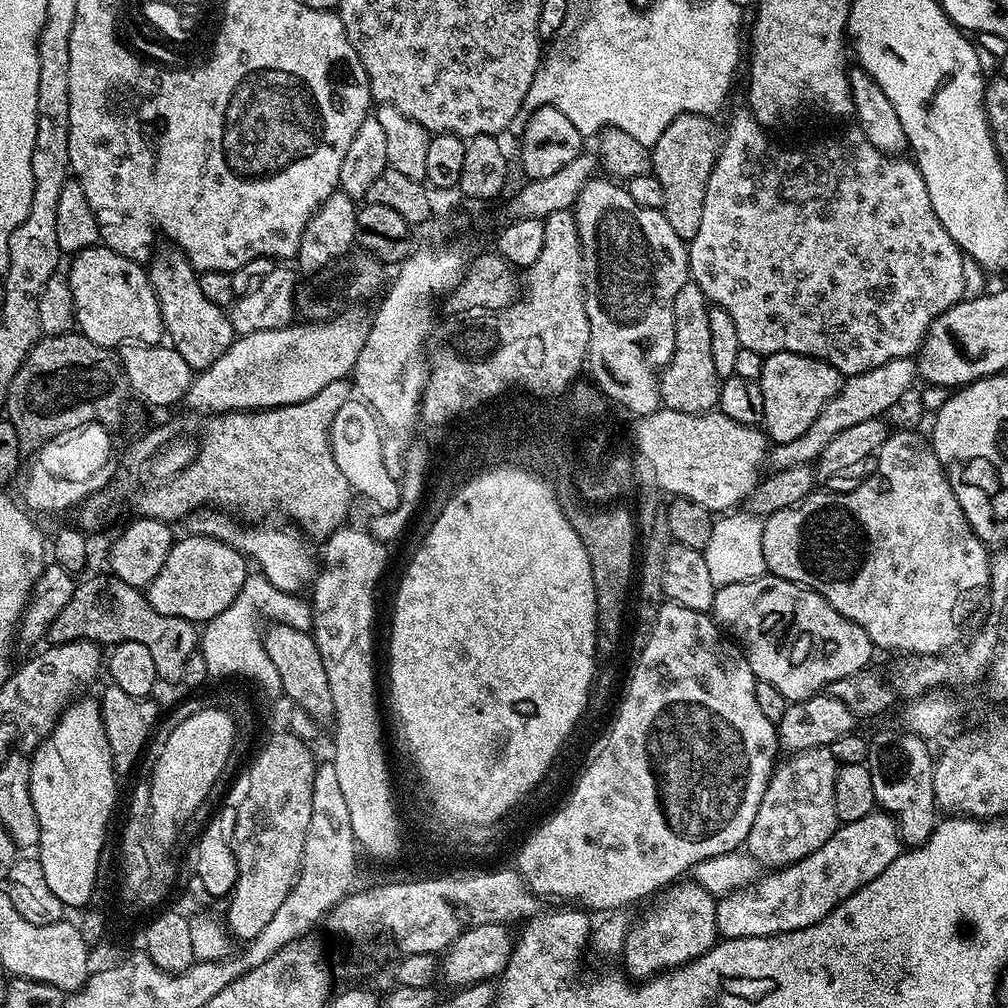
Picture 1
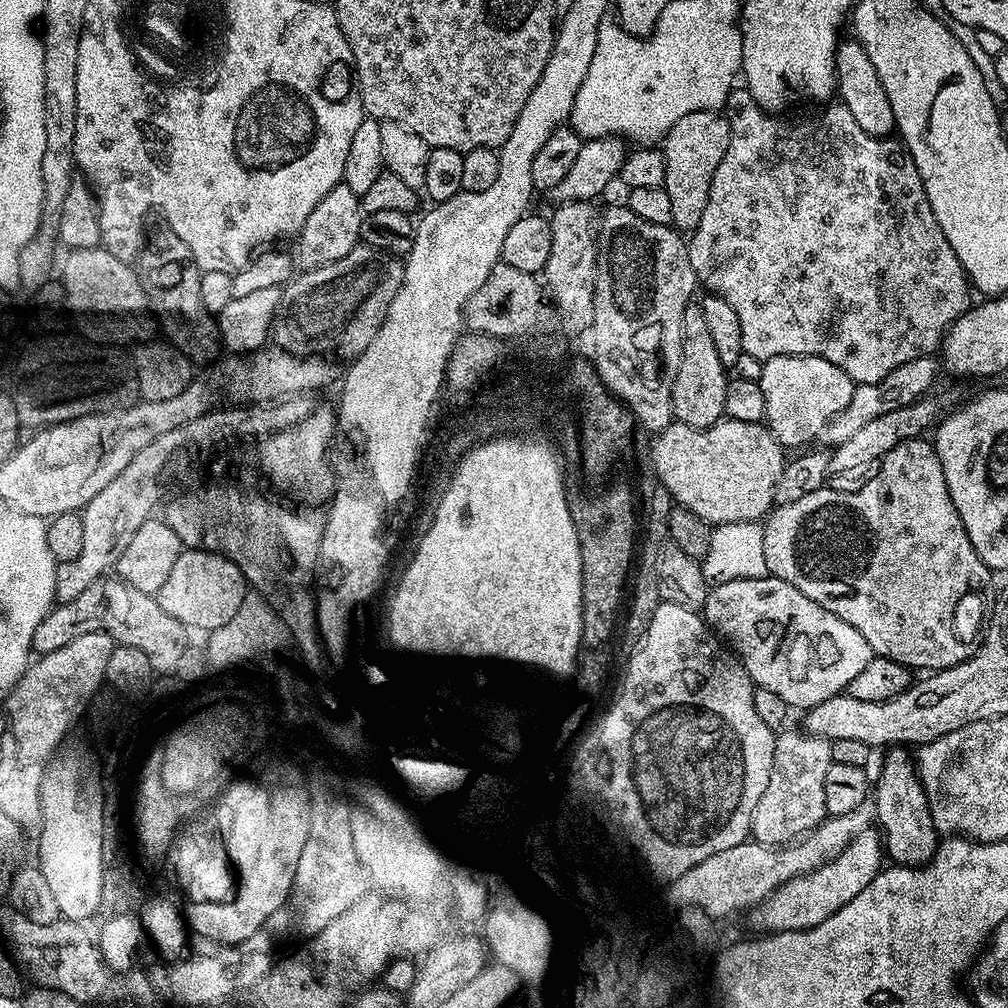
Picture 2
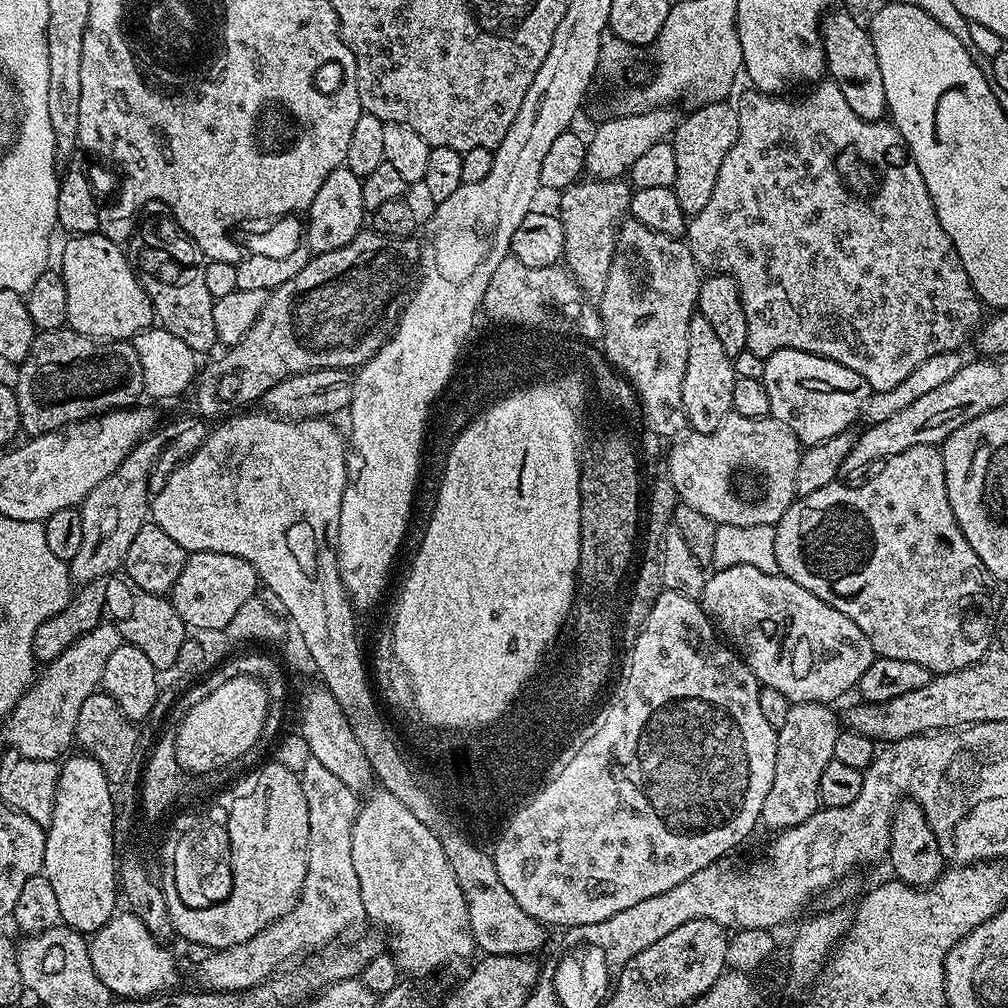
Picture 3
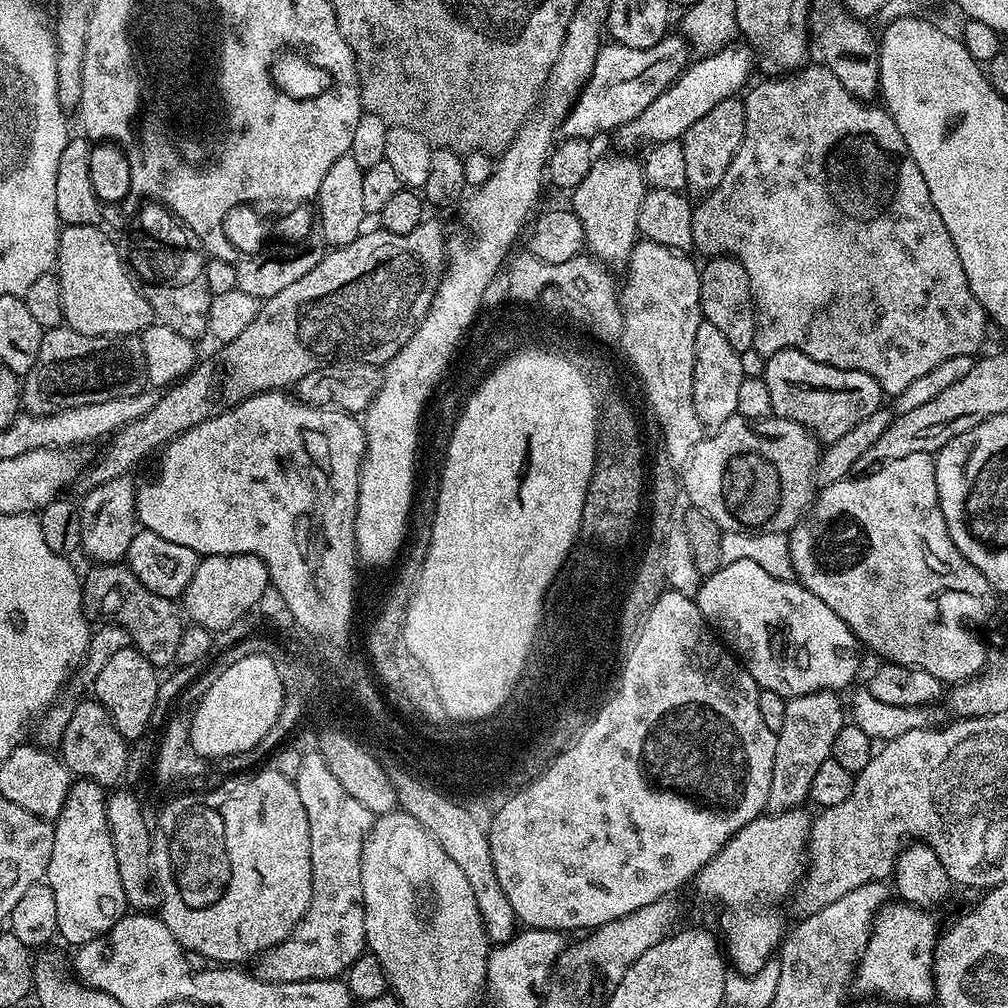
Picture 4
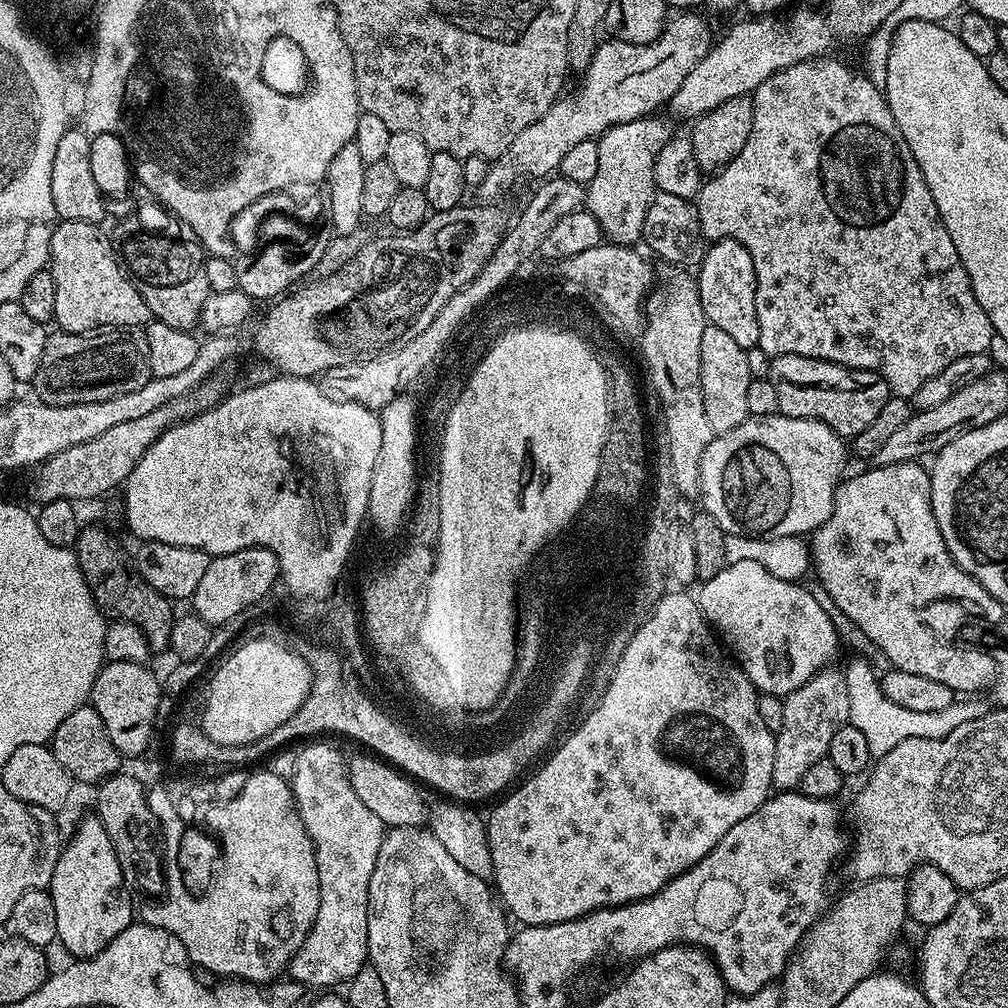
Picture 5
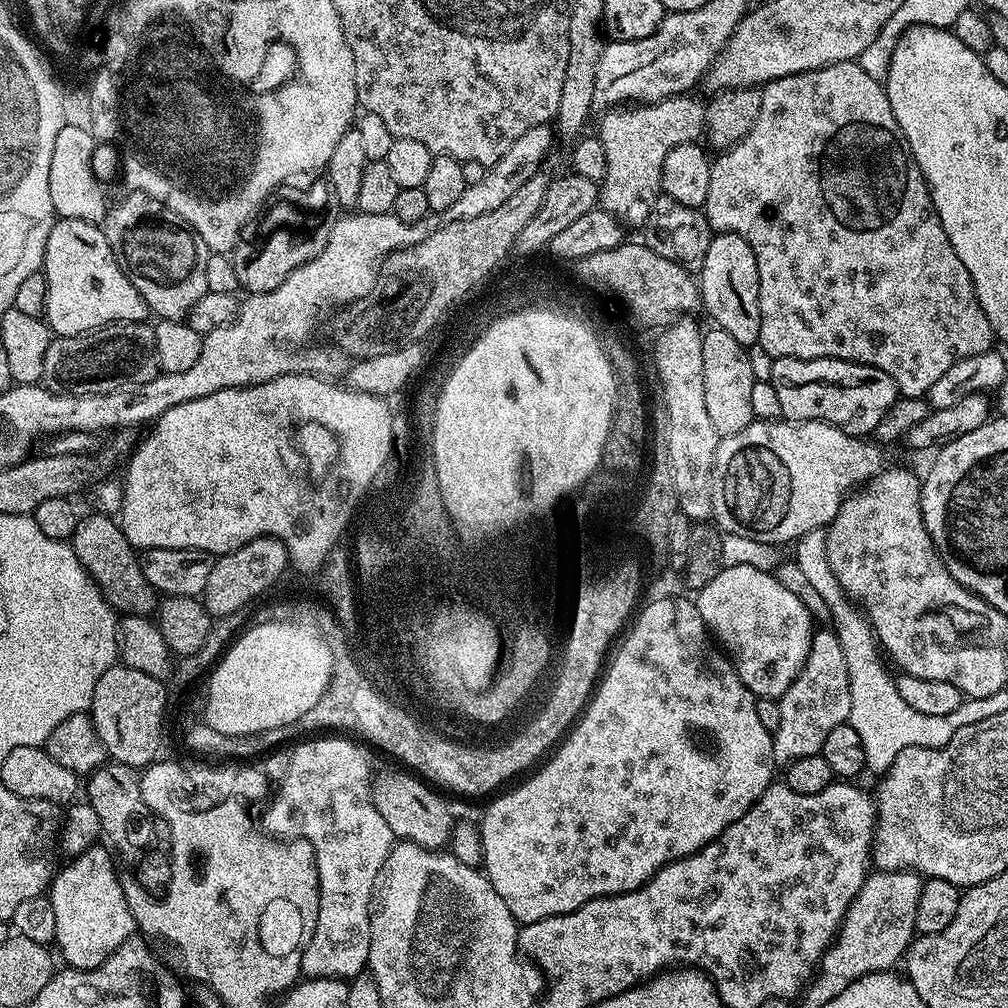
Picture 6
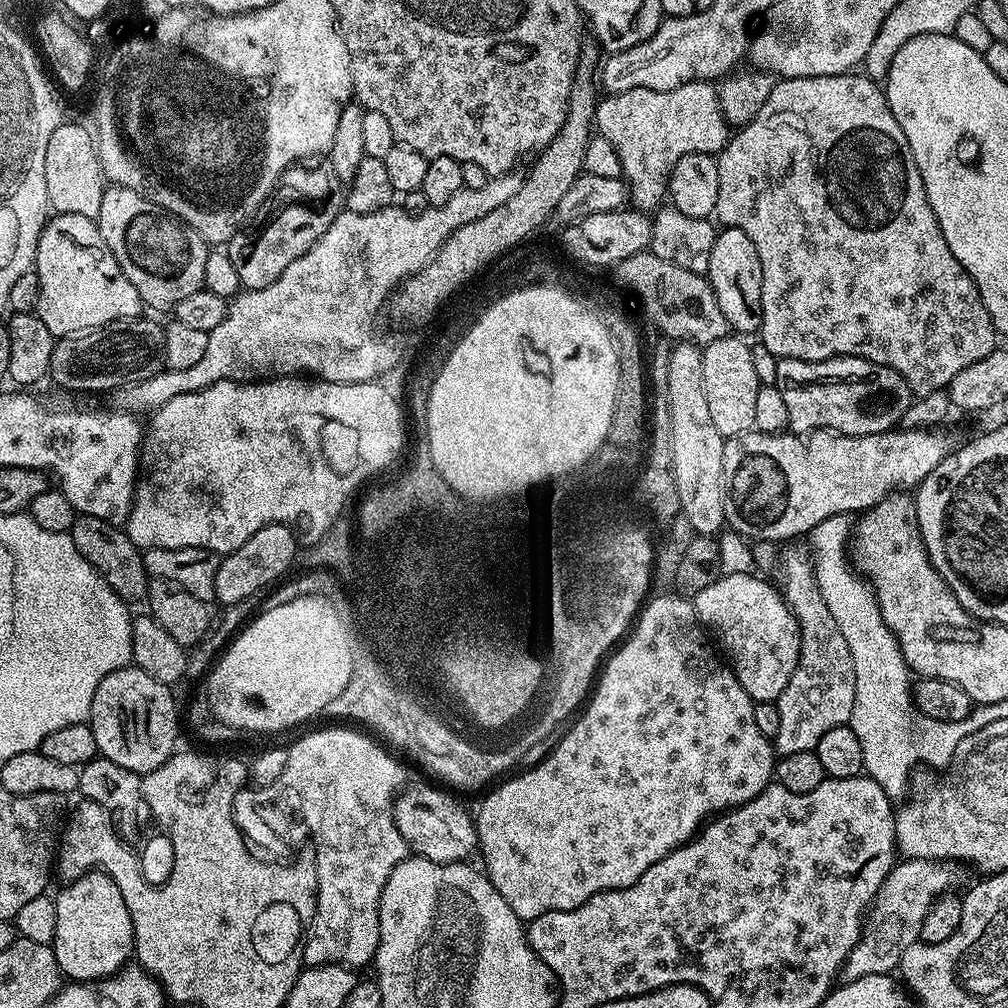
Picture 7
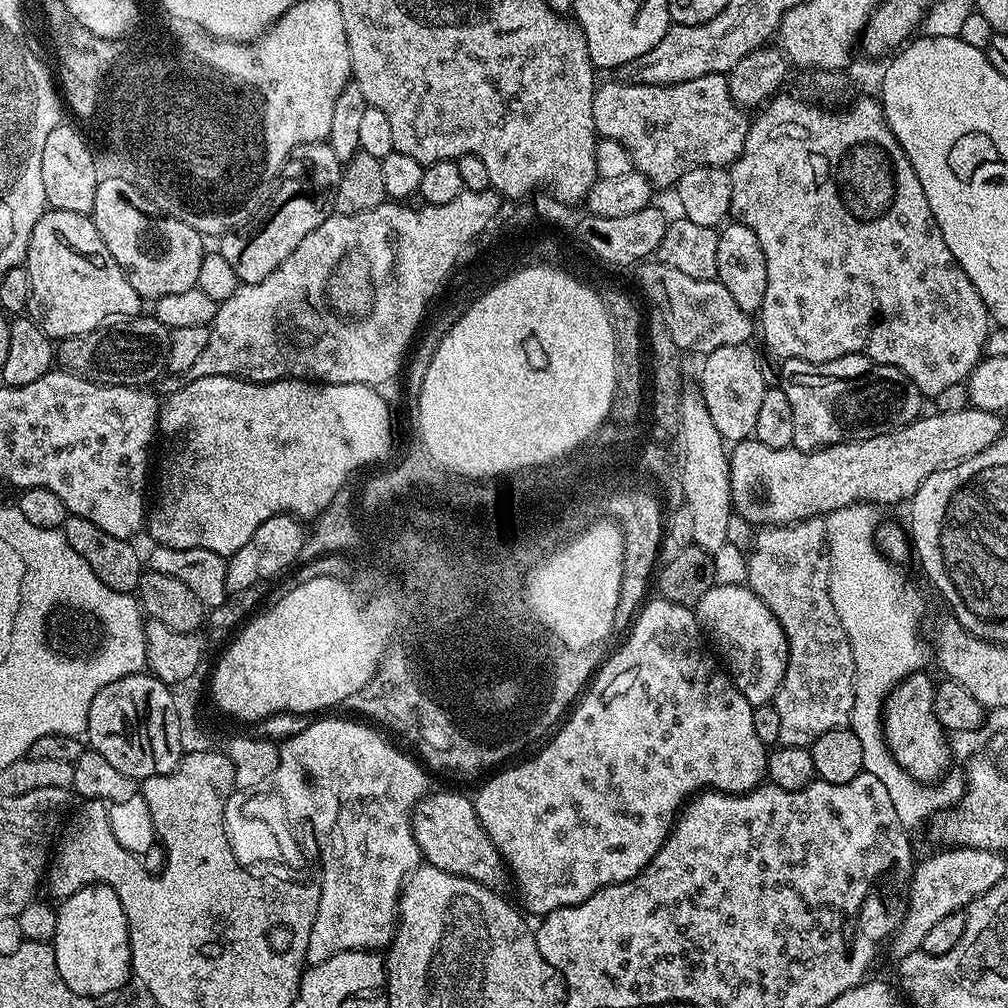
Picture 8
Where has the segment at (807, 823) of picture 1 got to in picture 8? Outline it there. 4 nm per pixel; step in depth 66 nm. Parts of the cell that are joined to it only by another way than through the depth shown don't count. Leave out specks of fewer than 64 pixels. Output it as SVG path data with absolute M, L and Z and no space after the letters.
M820 518L793 520L791 524L764 526L757 532L760 533L752 540L752 553L749 551L746 556L748 563L746 584L775 614L788 639L786 674L782 678L780 688L776 691L774 701L778 718L782 718L782 726L778 730L780 744L807 748L819 736L826 734L826 730L845 727L851 721L854 706L852 685L854 654L850 654L850 642L846 638L846 630L842 630L842 622L838 622L834 602L830 602L824 522Z

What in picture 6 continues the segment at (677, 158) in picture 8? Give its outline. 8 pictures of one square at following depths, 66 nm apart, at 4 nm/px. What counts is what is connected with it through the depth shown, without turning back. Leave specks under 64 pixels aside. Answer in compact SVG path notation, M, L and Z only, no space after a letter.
M695 95L671 96L659 100L657 104L637 103L635 106L617 106L607 109L600 120L598 135L602 142L602 150L606 150L606 174L599 185L599 203L605 212L611 214L625 226L642 226L646 218L650 218L650 210L654 210L654 202L661 196L662 162L666 162L666 154L674 150L674 146L682 146L699 141L705 135L704 127L706 104L702 99L695 100Z

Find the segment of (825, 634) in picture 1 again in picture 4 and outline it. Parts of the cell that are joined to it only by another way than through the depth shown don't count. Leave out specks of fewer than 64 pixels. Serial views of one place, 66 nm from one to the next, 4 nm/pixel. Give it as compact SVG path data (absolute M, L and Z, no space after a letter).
M744 560L721 564L714 574L703 577L694 597L698 610L722 637L723 643L742 661L757 686L791 698L811 692L841 690L860 672L862 645L856 635L809 588L792 580L772 577L758 562Z

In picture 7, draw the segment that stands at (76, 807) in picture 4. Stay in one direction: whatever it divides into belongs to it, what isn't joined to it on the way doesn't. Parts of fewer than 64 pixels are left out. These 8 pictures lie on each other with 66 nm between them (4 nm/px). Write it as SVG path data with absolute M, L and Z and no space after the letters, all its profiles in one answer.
M97 870L80 876L73 884L63 885L59 890L61 892L55 893L54 896L58 906L58 930L51 945L52 949L56 951L61 973L72 982L99 982L120 971L125 964L129 963L130 957L133 955L134 930L130 922L130 910L126 910L122 890L118 890L118 886L114 886L114 878Z

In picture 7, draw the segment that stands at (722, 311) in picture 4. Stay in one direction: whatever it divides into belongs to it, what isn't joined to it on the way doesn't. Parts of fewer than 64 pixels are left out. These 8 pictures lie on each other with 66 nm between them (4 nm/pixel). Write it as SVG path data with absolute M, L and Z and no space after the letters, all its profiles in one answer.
M721 227L717 231L706 275L726 314L729 329L740 334L759 333L762 322L762 262L758 262L754 242L750 242L740 228Z

